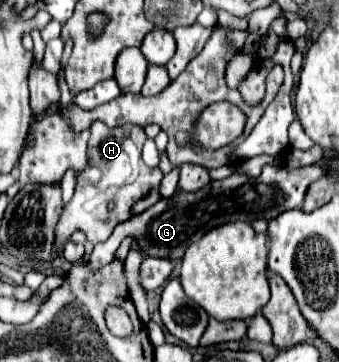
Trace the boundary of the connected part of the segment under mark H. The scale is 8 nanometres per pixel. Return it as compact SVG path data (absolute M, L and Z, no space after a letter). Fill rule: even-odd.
M100 120L92 122L88 142L88 170L80 174L76 192L66 204L56 226L56 252L74 230L82 230L90 244L98 244L112 234L116 224L128 220L132 214L140 214L140 210L146 210L160 200L158 188L162 172L160 168L148 168L142 162L144 142L146 134L142 126L124 124L110 128ZM110 202L114 202L114 210L108 210Z

